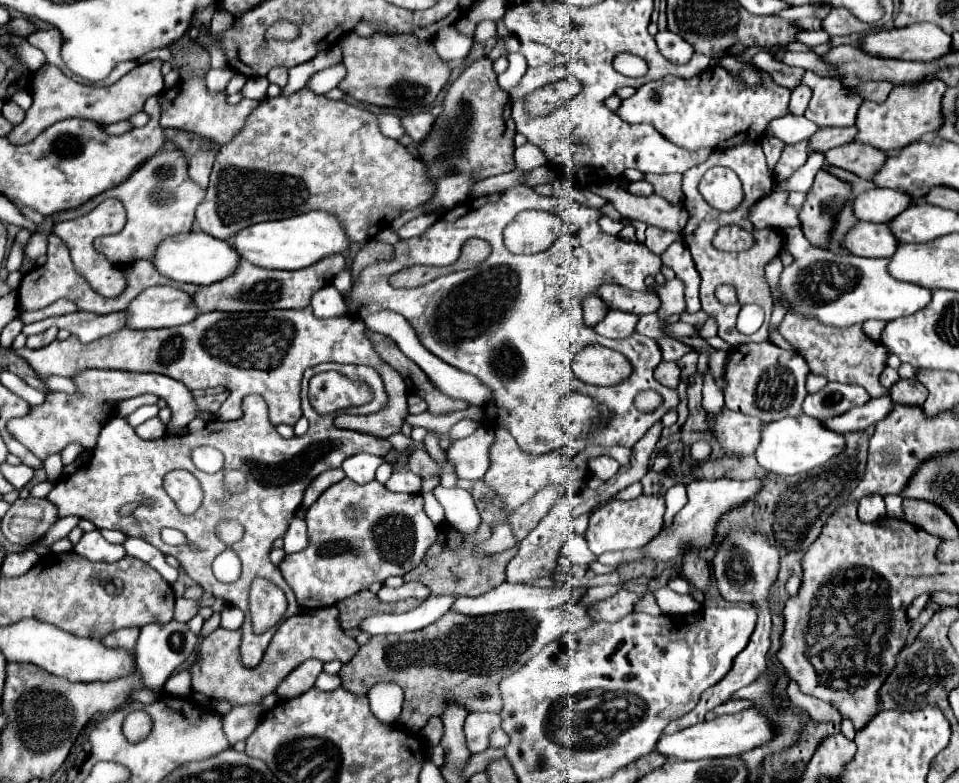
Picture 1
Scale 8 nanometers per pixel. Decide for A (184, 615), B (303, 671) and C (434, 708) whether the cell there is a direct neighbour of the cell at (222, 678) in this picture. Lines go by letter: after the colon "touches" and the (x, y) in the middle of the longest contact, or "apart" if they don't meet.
A: apart
B: touches (296, 668)
C: touches (353, 656)

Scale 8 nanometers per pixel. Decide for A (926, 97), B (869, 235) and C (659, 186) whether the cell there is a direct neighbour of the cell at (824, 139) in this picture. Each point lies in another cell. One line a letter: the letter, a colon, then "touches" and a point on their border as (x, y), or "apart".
A: touches (856, 131)
B: apart
C: apart

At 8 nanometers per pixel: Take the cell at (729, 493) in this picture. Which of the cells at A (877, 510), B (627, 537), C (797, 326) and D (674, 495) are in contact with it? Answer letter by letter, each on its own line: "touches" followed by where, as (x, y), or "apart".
A: apart
B: touches (632, 550)
C: apart
D: touches (679, 510)

